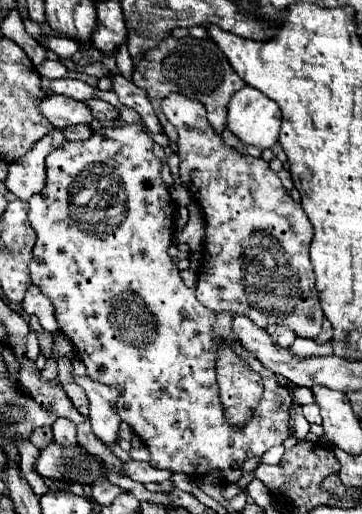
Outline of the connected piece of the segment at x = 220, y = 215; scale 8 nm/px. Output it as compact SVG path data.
M169 94L161 102L161 110L179 134L177 148L181 158L181 184L193 194L205 216L205 256L199 268L197 300L217 313L243 312L243 316L251 316L253 324L259 324L259 328L281 324L293 328L297 336L315 338L321 332L323 310L319 304L315 274L309 260L309 244L313 240L313 232L301 204L293 202L289 192L283 188L277 172L273 172L263 158L239 154L235 148L223 142L221 134L217 134L207 122L207 112L201 102L181 94Z

